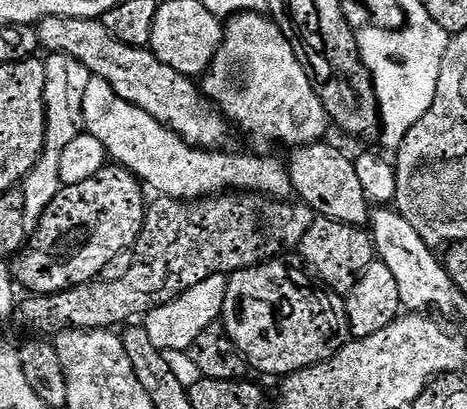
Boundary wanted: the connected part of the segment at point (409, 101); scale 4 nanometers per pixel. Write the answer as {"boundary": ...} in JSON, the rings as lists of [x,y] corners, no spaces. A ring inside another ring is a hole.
{"boundary":[[[418,16],[408,17],[401,30],[381,30],[367,24],[363,30],[354,35],[355,44],[360,55],[366,56],[374,50],[383,54],[415,54],[412,58],[371,58],[366,59],[365,70],[371,79],[377,103],[377,118],[383,121],[383,142],[390,148],[397,148],[405,140],[409,128],[429,112],[435,99],[437,80],[443,54],[447,50],[449,35],[447,31],[431,18]],[[391,69],[395,74],[412,74],[415,78],[383,78],[383,70]],[[428,74],[428,78],[423,78]]]}

